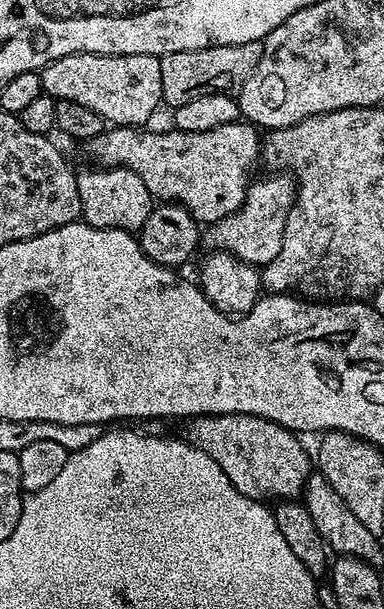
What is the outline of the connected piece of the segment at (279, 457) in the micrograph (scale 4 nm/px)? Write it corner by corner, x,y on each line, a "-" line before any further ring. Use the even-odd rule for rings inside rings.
221,414
220,416
197,416
190,421
191,424
185,433
188,444
197,450
205,450
225,474
229,474
229,482
254,500
264,502
278,502
293,500
302,497
305,482
313,474
313,460
307,457
303,444
296,433
290,432
285,426
277,422
269,422
265,418
257,418
253,414

